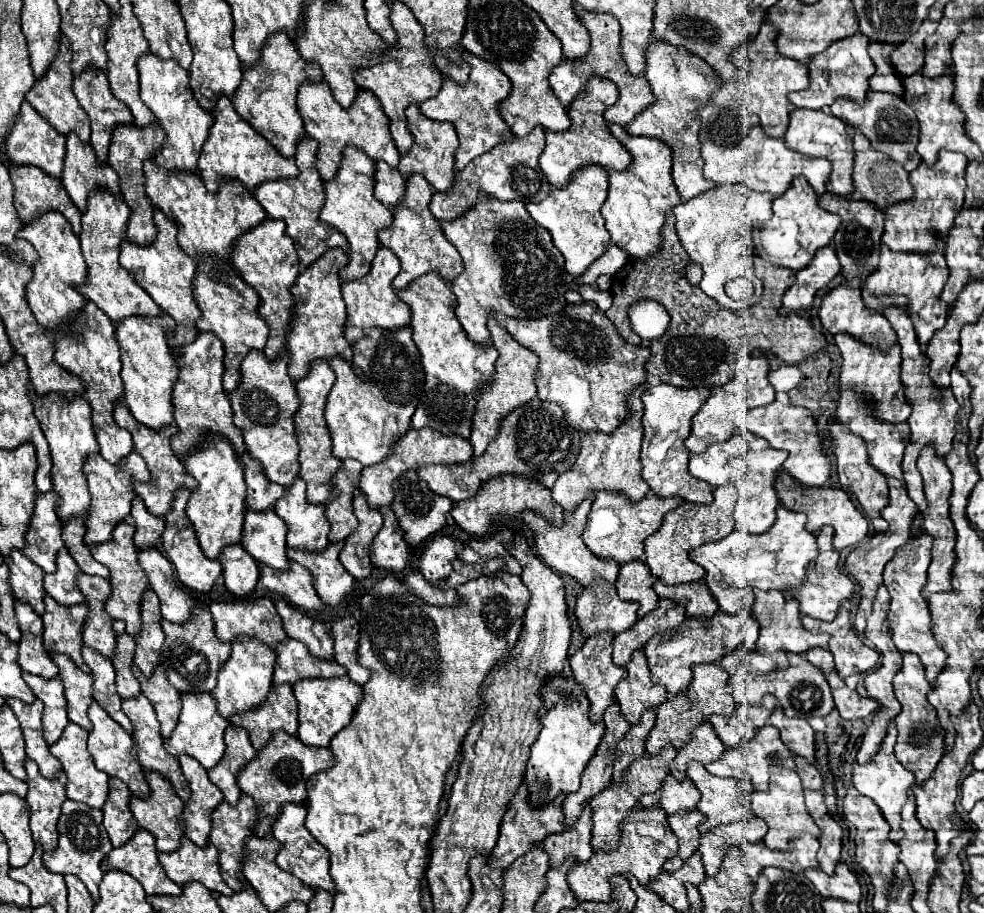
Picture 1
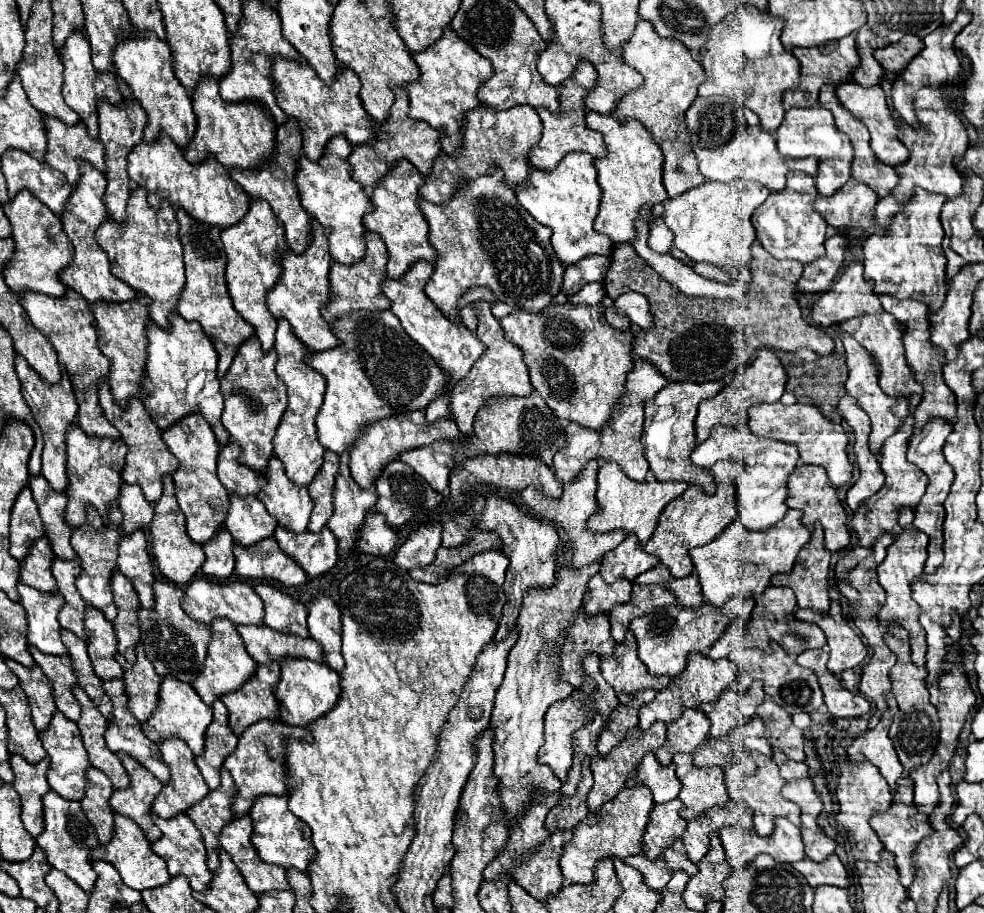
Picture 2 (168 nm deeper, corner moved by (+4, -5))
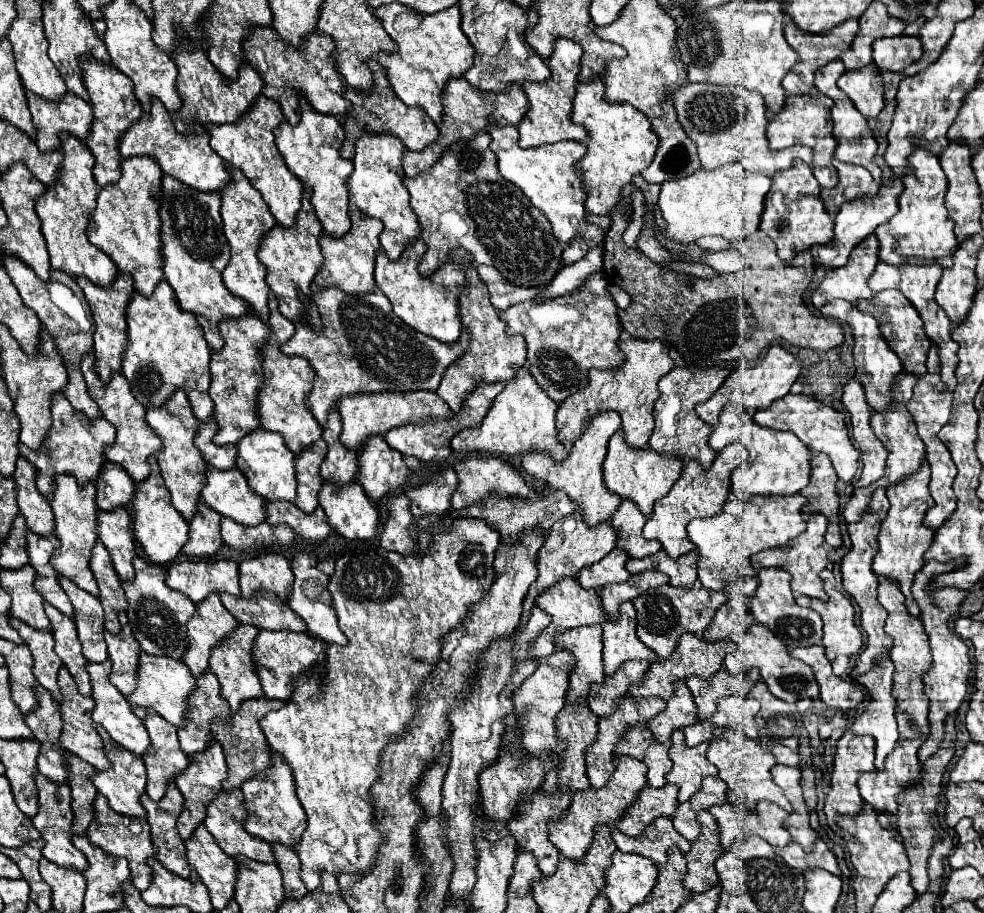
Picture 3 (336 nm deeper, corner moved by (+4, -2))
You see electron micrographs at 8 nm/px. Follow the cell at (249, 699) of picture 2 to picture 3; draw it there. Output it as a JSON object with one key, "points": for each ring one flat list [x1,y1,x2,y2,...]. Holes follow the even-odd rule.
{"points":[[238,626,238,630,226,638,226,642,222,646,218,646,214,650,214,654,210,656,210,670,212,674,216,674,218,682,220,682,220,694,222,698,230,704,232,714,240,712,242,702,252,700,252,698,264,698,264,690,260,684,260,678,256,674,254,668,254,656,252,656,252,648,254,648,254,640,260,634,258,628,254,626]]}

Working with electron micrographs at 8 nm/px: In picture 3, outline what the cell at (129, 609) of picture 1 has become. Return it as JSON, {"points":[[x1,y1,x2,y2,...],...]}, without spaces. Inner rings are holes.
{"points":[[58,476,56,478,56,492,50,500,50,506,54,510,54,522,56,522,56,538,60,540,60,548,52,558,54,568,60,576,70,578,74,584,78,584,82,590,98,596,98,584,90,570,90,558,92,548,98,540,98,506,96,506,96,486,94,482,78,484,74,476]]}

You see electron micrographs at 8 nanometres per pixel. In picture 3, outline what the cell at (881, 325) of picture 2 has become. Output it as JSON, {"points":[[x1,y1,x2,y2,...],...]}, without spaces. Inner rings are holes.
{"points":[[884,290,882,294,876,294,874,300,870,300,870,302,856,302,856,308,878,320,880,334,886,340,886,344,892,348,892,352,898,354,902,368,908,374,922,378,926,374,924,362,926,362,926,356,930,350,930,340,926,338,926,334,922,334,922,320,918,318,918,312,914,310,914,306,910,306,910,302,906,302,906,298,902,298,902,294,898,294,898,290]]}

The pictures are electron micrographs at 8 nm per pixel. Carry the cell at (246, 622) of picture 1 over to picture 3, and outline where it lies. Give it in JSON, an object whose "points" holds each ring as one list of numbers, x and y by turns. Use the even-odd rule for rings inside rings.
{"points":[[180,560,168,568,166,584,182,592,192,602,202,602,208,594,232,594,240,598,238,564,230,560]]}

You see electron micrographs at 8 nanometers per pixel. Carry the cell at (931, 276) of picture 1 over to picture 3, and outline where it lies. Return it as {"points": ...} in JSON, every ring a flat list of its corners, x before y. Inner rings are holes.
{"points":[[916,150,910,156,910,164,914,166,914,174,906,174,902,178,904,192,898,200,898,212,884,224,876,228,876,238,880,244,878,258,886,264,938,264,942,268,950,268,952,254,958,246,954,238,954,224,946,218,944,196,946,196,946,174,942,174,938,156,928,150]]}

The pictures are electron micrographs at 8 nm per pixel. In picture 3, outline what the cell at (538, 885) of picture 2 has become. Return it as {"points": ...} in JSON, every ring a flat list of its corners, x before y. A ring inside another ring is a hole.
{"points":[[540,790,538,794,534,794,534,802,526,802,526,806,522,806,524,816,518,822,510,822,510,834,516,838,518,850,530,852,536,858,542,876,546,876,546,878,556,872,558,860,560,860,560,854,558,854,556,846,548,840,548,836,550,836,548,824,556,822,558,818,564,818,568,806,570,806,570,794,550,794,550,796,546,796,546,792]]}

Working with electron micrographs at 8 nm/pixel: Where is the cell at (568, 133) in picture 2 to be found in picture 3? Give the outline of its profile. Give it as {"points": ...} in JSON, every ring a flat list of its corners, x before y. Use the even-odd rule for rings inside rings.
{"points":[[560,38,554,48,554,56,548,62,548,68,552,72,550,82,544,84,530,84,524,86,530,110,524,116,524,120,518,126,520,132,520,146,522,148,536,148,542,144,554,144,558,140,574,140,574,142,586,142,588,132,582,126,576,126,570,120,572,114,572,100,576,96,576,84,578,84,578,72,580,72,580,60,582,60,582,46,578,46,572,40]]}

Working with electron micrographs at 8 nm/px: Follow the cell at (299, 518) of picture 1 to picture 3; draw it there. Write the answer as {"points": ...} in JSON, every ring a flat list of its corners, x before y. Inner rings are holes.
{"points":[[256,430,254,434,248,434,238,442,238,458,236,458,236,468,246,476,250,490,268,500,286,500,286,502,296,502,298,494,298,482,296,482,296,456,288,450,284,444,282,436,268,432,268,430]]}

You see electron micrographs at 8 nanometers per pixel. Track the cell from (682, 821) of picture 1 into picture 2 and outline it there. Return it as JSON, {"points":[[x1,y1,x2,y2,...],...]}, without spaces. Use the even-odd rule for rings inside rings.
{"points":[[680,799,668,801,666,805,656,805,650,811,650,825,646,827,644,833,644,843,642,849,646,849,646,857,656,861,664,847,670,847,676,837,682,837,686,829,686,819,680,817,682,803]]}

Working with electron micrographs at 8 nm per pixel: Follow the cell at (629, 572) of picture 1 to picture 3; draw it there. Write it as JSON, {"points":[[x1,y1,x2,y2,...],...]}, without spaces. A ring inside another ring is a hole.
{"points":[[622,500,618,514,610,520,610,526,616,530,616,548,628,552,630,558,648,558,656,554,662,546,654,540,646,540,642,536,642,528,646,524,646,516,632,504]]}

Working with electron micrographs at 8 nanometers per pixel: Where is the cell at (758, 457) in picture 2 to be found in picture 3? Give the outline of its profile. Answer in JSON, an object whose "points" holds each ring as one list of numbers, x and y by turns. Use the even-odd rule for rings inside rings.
{"points":[[730,404,720,414,718,426,712,430,708,446,728,446,734,440,742,440,748,448,748,458,736,466,732,474,732,494,740,500,752,500,754,496,794,496,798,494,810,478,810,450,792,432,778,432,758,426,752,416,742,408],[750,452,750,456,749,456],[748,459,748,462,747,462]]}

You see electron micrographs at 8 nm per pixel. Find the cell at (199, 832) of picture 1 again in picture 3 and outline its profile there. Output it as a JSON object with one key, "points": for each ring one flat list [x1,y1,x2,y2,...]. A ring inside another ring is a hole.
{"points":[[150,714,144,722,152,746,148,754,144,754,144,764,148,770,148,784,146,784,146,794,158,802,164,798,168,784,176,780,176,774,188,768,190,758,182,754,180,744,178,744,178,730,170,726,164,718,158,718,158,714]]}

